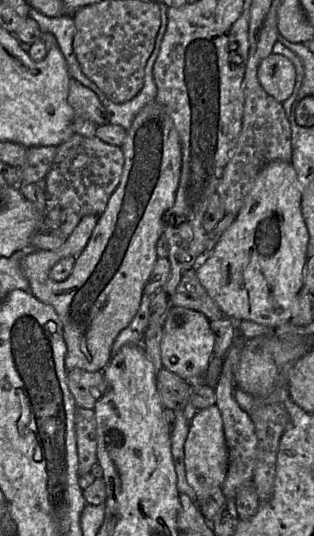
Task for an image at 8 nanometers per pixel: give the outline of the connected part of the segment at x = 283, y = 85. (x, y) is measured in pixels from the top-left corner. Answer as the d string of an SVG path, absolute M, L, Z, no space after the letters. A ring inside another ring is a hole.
M271 53L261 61L258 79L263 89L282 103L292 94L296 70L286 56Z

